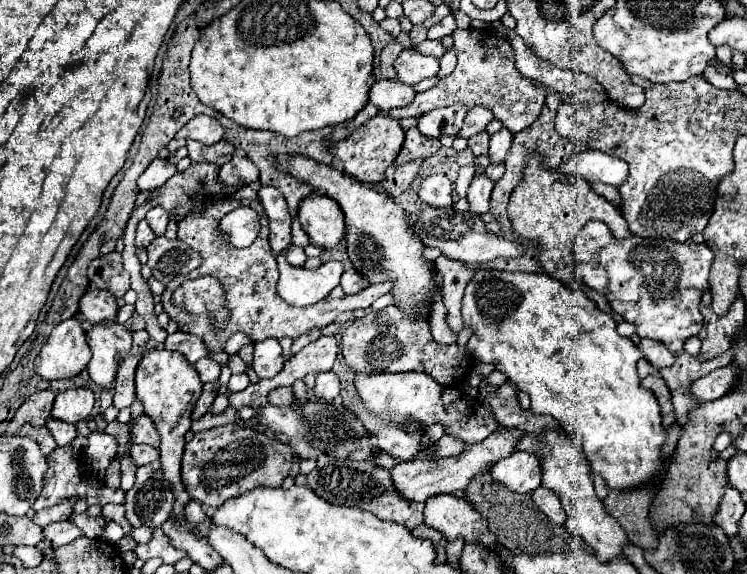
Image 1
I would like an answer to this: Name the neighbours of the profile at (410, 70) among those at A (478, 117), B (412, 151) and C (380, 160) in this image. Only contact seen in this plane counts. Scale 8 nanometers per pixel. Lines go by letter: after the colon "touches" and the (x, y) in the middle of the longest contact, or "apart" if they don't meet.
A: apart
B: apart
C: apart

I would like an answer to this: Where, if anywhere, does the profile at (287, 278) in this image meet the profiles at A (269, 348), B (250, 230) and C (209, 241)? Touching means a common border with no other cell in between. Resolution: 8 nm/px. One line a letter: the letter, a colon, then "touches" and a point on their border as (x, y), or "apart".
A: apart
B: apart
C: touches (284, 299)

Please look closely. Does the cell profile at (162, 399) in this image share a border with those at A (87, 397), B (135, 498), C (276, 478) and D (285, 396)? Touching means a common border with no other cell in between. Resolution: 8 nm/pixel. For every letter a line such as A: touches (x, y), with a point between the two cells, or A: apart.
A: apart
B: touches (170, 487)
C: touches (181, 474)
D: apart

